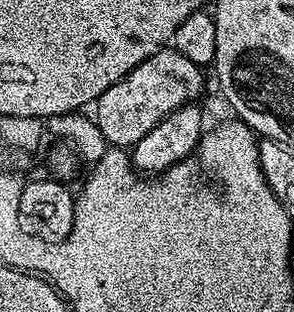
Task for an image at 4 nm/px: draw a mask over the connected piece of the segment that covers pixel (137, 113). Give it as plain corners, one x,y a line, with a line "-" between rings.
172,47
158,49
144,59
124,79
112,83
104,95
100,95
92,109
95,123
100,127
107,146
133,147
160,119
184,104
193,102
202,89
203,70
192,59
184,59
180,51

